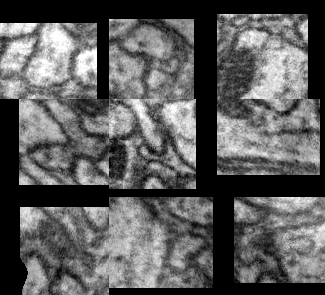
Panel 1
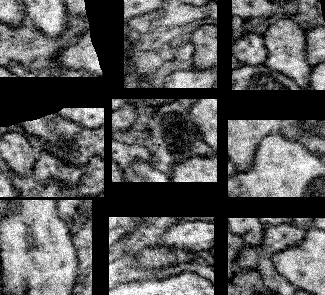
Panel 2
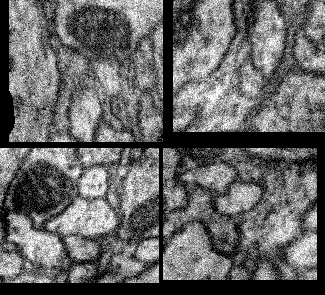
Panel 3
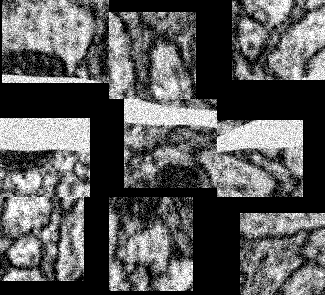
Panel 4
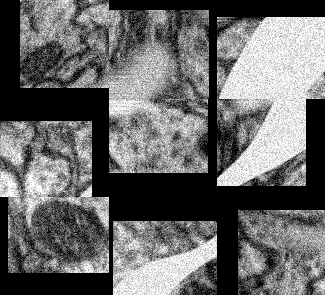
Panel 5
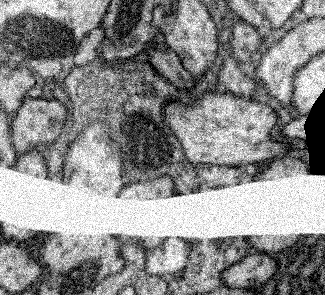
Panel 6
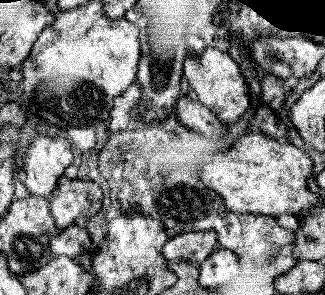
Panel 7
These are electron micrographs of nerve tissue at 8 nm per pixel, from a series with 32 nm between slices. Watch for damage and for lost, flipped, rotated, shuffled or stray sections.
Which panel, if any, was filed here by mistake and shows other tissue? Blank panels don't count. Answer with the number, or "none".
none

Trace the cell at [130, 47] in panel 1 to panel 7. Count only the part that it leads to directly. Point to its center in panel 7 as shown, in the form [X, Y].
[47, 157]

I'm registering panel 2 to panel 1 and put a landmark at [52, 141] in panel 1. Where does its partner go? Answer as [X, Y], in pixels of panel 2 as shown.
[282, 250]

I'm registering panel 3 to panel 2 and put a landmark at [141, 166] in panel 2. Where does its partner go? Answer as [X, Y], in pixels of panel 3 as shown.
[199, 109]

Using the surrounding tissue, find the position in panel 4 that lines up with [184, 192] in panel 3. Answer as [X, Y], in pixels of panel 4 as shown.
[127, 272]

